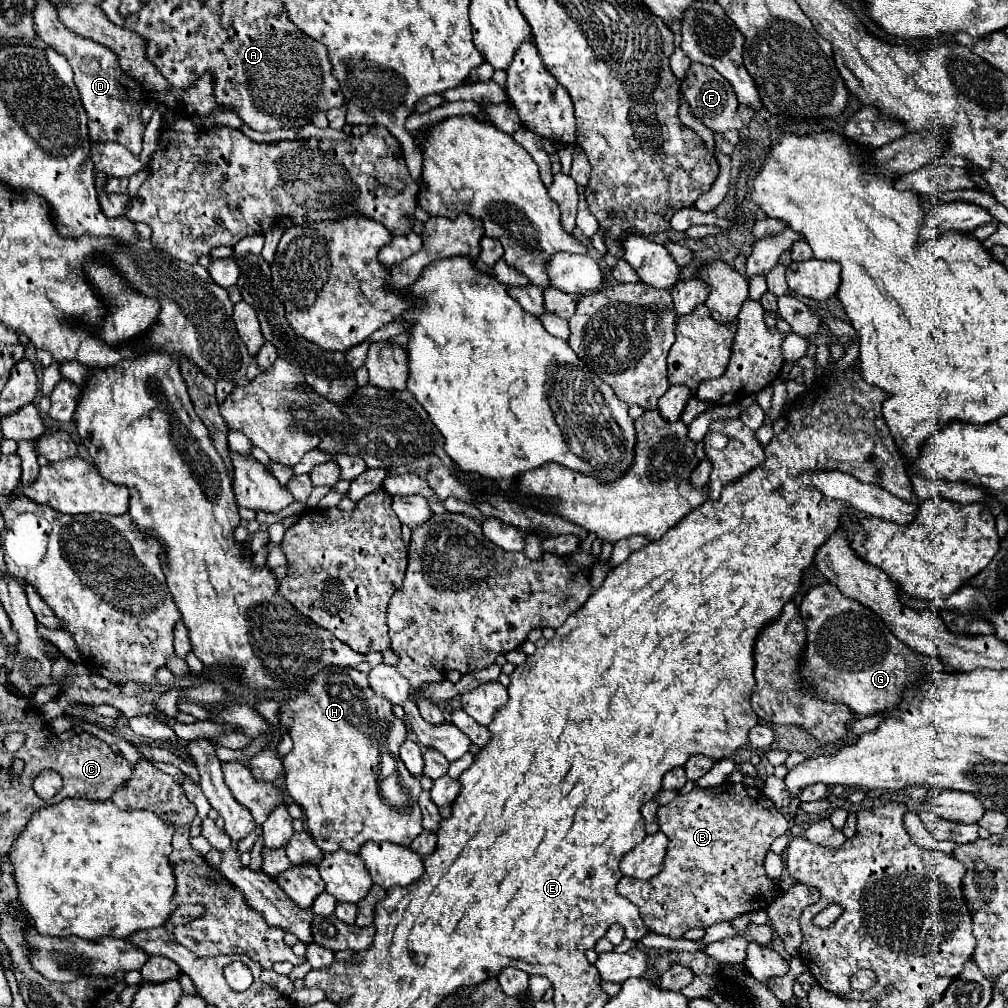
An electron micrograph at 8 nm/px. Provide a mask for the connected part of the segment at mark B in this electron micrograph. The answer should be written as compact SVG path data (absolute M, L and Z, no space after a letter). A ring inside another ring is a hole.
M722 783L718 789L692 789L688 795L678 795L670 805L664 805L664 807L658 807L658 825L660 825L660 831L670 837L670 843L668 843L668 853L666 853L666 861L664 861L664 871L656 877L652 877L650 881L638 881L638 879L628 879L628 877L622 877L620 883L618 883L618 893L626 899L630 899L638 909L640 909L640 915L642 915L642 921L646 927L650 927L650 931L654 933L660 933L660 935L666 935L666 937L672 937L672 939L678 939L684 935L684 931L692 929L692 927L700 927L700 929L708 929L710 925L714 923L720 923L720 921L730 921L734 917L740 917L744 913L754 913L754 911L760 911L760 909L766 909L778 895L780 895L780 883L782 879L770 879L764 871L764 857L766 853L770 851L770 843L784 835L788 831L788 821L784 819L784 815L778 811L778 807L756 787L748 787L744 783Z

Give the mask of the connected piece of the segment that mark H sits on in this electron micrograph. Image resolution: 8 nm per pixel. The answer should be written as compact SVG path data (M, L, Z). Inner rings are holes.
M326 667L302 695L280 707L278 719L288 725L294 741L294 749L282 759L286 789L294 803L304 809L308 831L324 853L344 849L358 855L360 847L368 841L388 841L410 847L422 833L422 813L418 807L422 787L400 763L398 747L406 741L406 725L392 715L392 707L394 705L388 699L380 699L368 691L366 673L350 667ZM390 775L394 777L396 787L390 787Z

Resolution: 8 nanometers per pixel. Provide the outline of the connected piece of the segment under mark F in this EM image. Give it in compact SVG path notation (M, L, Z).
M700 63L690 65L690 69L688 69L688 73L680 85L680 93L682 93L684 101L688 103L690 111L694 113L694 117L698 117L714 133L716 131L728 131L728 129L740 131L754 117L754 111L748 111L748 107L738 103L738 99L732 91L732 85L722 75L718 75L712 67L706 67Z

